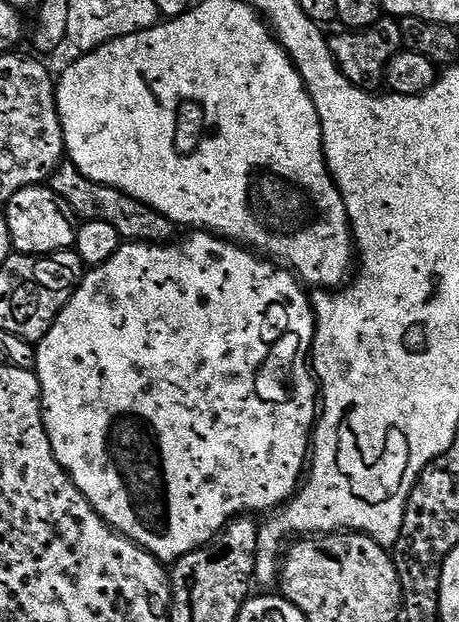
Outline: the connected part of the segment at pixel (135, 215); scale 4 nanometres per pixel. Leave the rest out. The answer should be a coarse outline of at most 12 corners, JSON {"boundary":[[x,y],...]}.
{"boundary":[[70,164],[49,180],[83,220],[120,239],[167,244],[175,223]]}

